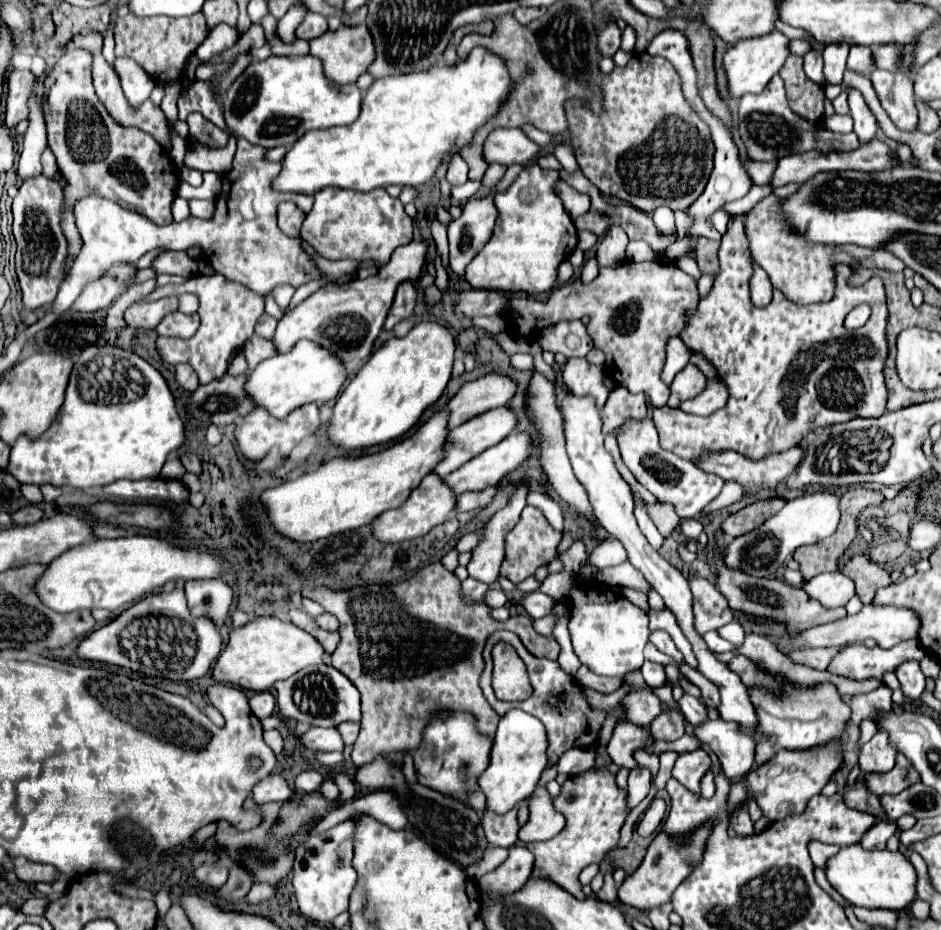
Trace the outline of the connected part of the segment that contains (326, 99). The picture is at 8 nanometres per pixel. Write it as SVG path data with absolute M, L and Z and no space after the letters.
M268 56L266 60L252 62L236 82L226 92L224 104L224 120L228 130L234 138L244 138L254 146L262 146L266 150L276 146L290 148L298 138L302 138L304 132L314 128L332 128L332 126L344 126L356 120L360 114L362 104L362 92L356 84L338 86L334 82L328 82L322 72L322 62L318 58L308 56Z

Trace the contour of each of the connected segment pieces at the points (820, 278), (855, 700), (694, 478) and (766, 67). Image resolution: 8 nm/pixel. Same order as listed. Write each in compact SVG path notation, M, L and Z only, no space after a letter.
M778 196L762 198L748 214L744 214L744 234L748 238L752 258L762 264L768 272L774 288L778 288L790 302L794 304L814 304L814 302L828 302L834 296L834 272L838 264L846 266L862 266L862 268L878 268L878 270L892 270L902 272L904 262L884 250L862 252L856 246L822 246L822 244L808 244L800 236L794 236L786 230L786 224L780 222L782 218L776 216L778 210Z
M880 686L868 694L856 694L848 696L848 702L852 708L852 716L848 720L848 740L846 746L854 746L860 738L860 722L870 718L876 720L880 714L886 714L892 710L892 690L888 686Z
M652 418L628 420L620 430L614 432L624 464L632 470L642 486L646 486L658 500L670 502L676 508L676 514L682 520L694 518L708 502L712 502L722 490L722 478L706 474L696 468L692 462L678 458L672 452L666 452L658 442L658 432Z
M770 32L766 36L736 42L724 54L724 60L722 60L722 68L726 72L730 96L732 98L742 98L744 94L760 94L764 90L764 86L770 82L770 78L774 74L778 74L778 70L782 68L784 58L788 54L790 54L788 52L788 38L780 32Z

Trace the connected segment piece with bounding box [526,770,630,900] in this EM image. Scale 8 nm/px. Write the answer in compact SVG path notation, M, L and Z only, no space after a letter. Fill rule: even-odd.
M590 770L584 774L578 774L574 778L568 778L560 786L560 794L552 800L554 808L566 814L566 826L564 830L552 840L546 840L542 844L526 844L526 848L534 854L534 870L532 878L546 878L566 892L570 892L576 900L586 898L582 894L582 884L578 880L578 874L588 864L598 864L604 860L604 854L618 846L620 830L626 822L626 816L630 814L630 808L626 804L626 790L620 790L614 774L608 770ZM568 796L574 796L568 800Z

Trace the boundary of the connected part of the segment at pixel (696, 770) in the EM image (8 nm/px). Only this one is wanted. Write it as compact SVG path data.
M686 752L678 756L672 776L678 778L678 782L684 782L688 790L700 794L700 778L710 770L710 764L708 752Z

